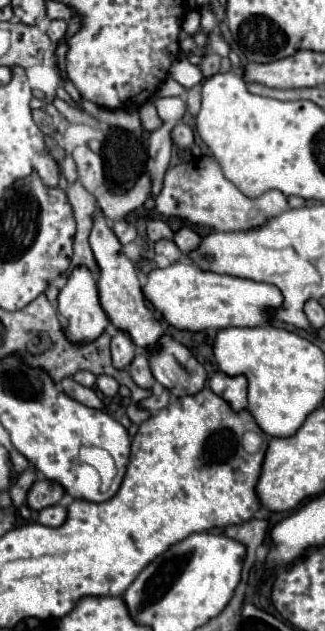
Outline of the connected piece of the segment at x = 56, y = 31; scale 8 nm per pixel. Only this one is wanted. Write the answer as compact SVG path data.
M51 21L49 29L47 29L47 37L49 37L53 43L57 43L57 41L65 35L65 31L67 31L67 23L65 23L65 21Z

